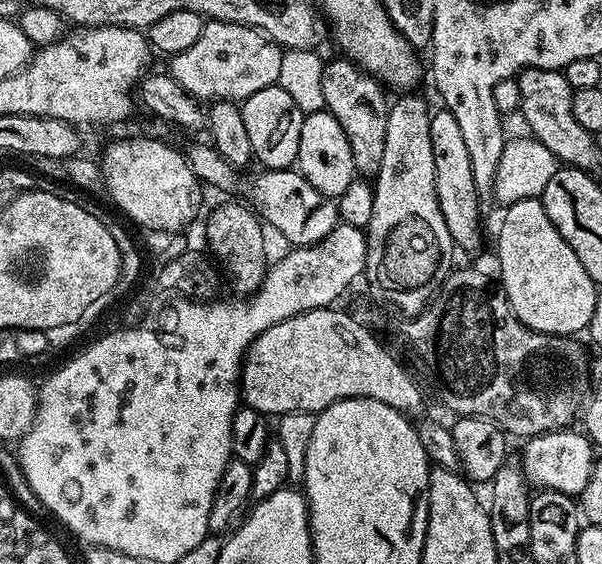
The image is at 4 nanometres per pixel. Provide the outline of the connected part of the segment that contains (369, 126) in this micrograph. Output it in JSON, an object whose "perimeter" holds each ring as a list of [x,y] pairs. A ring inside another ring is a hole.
{"perimeter":[[[345,56],[329,59],[323,68],[323,90],[325,109],[330,111],[336,120],[340,120],[340,128],[348,136],[348,144],[352,148],[355,171],[362,176],[377,175],[384,160],[386,133],[388,132],[388,101],[387,91],[379,82],[356,62]]]}

